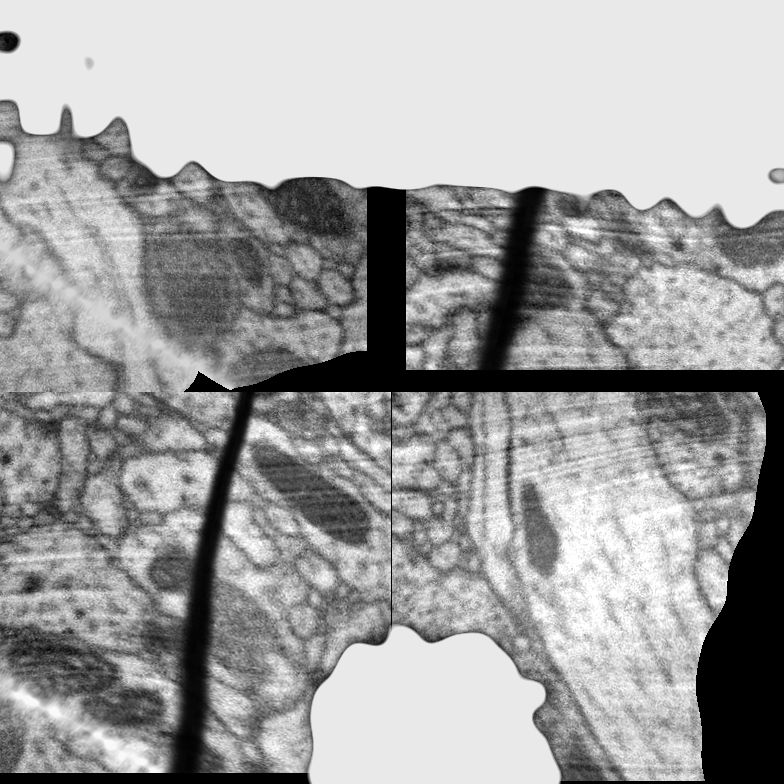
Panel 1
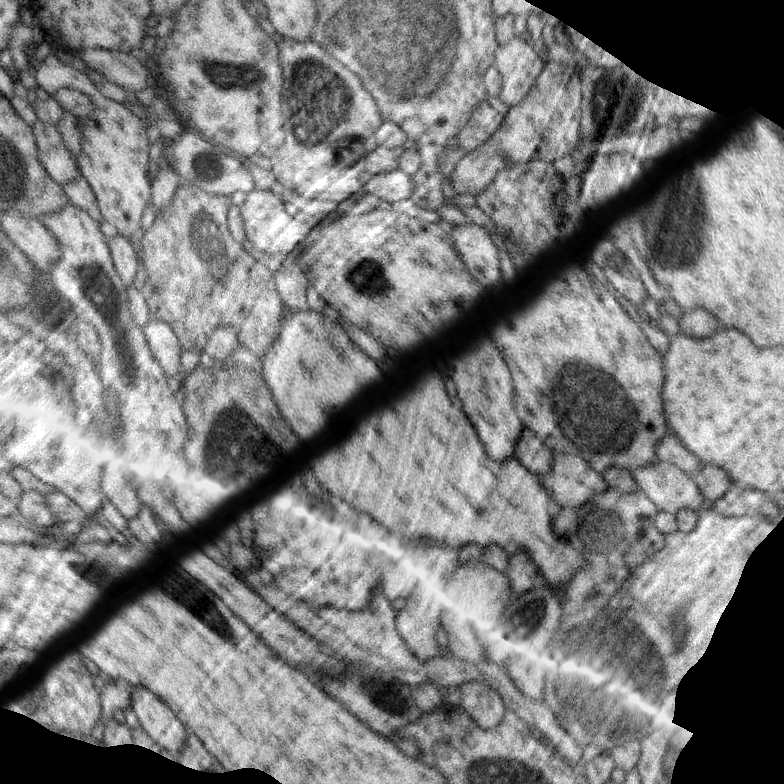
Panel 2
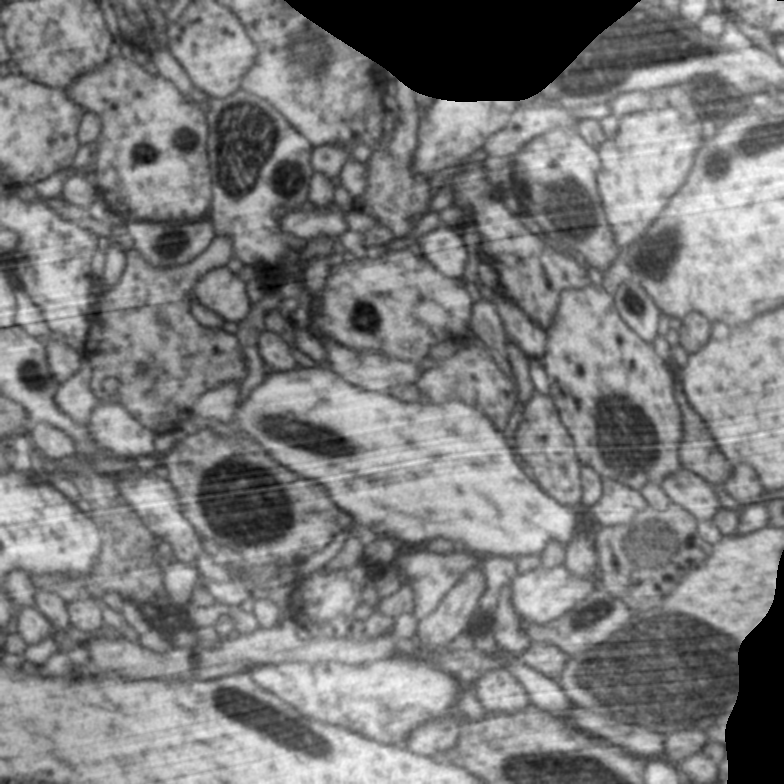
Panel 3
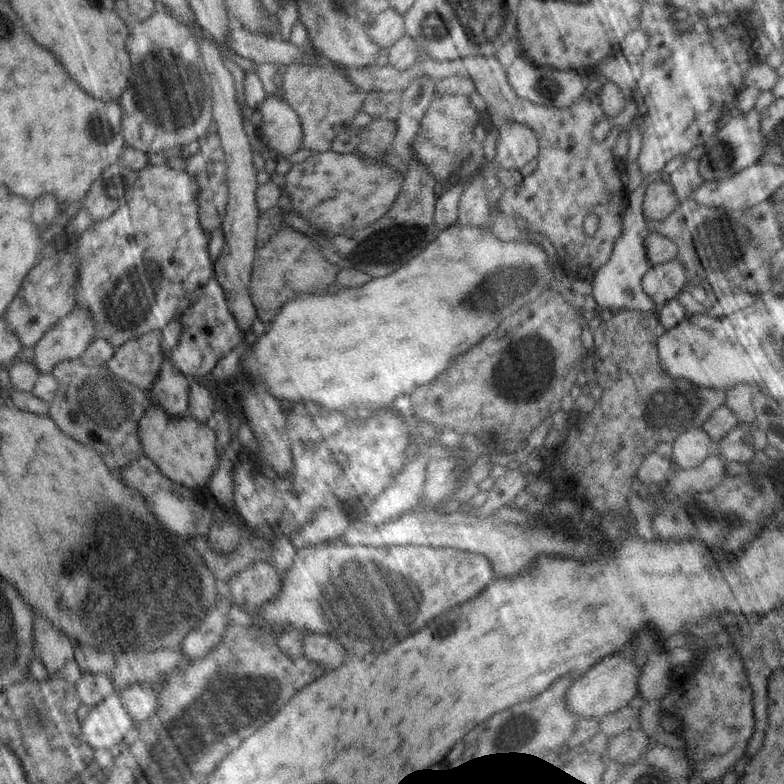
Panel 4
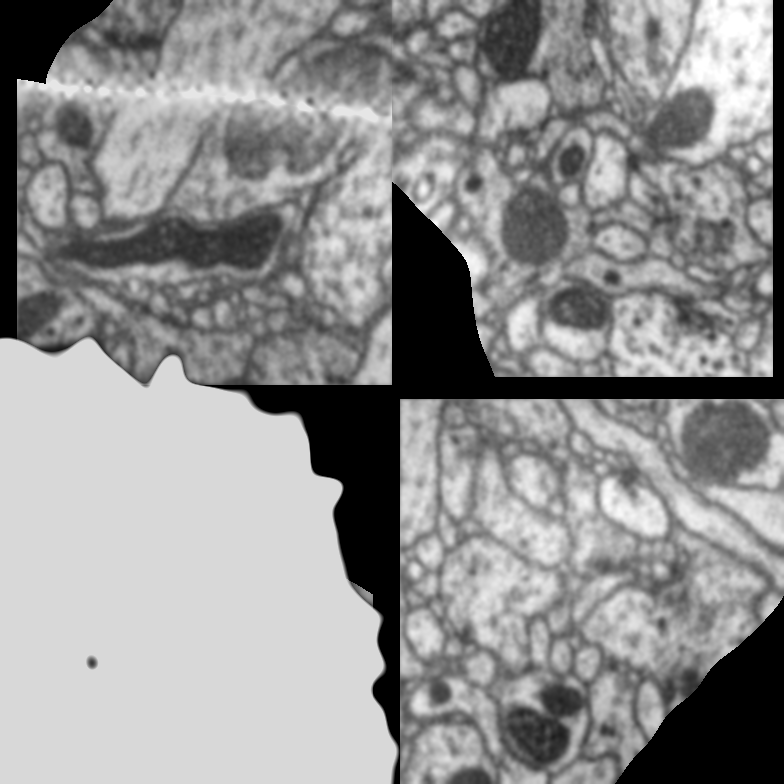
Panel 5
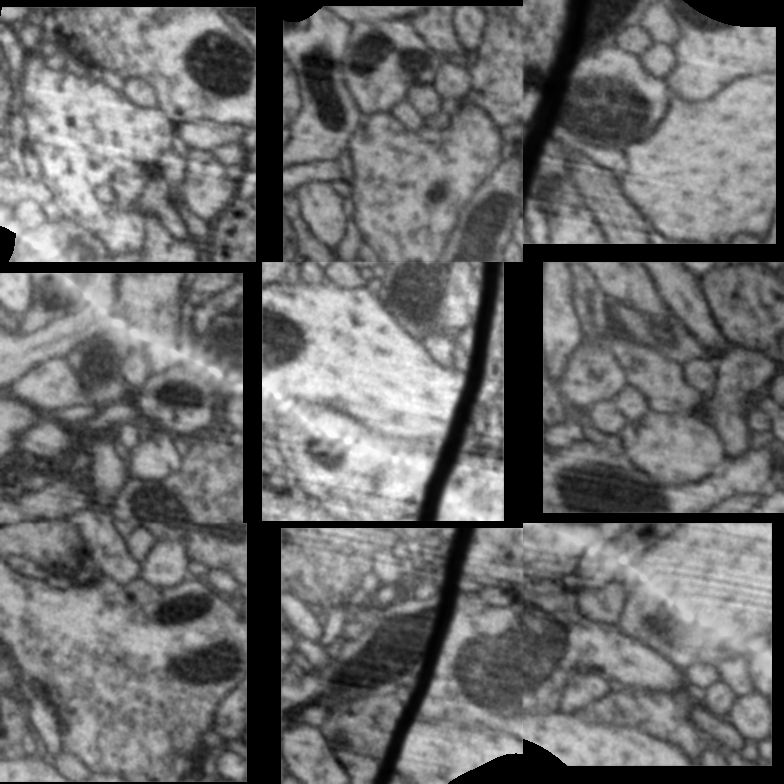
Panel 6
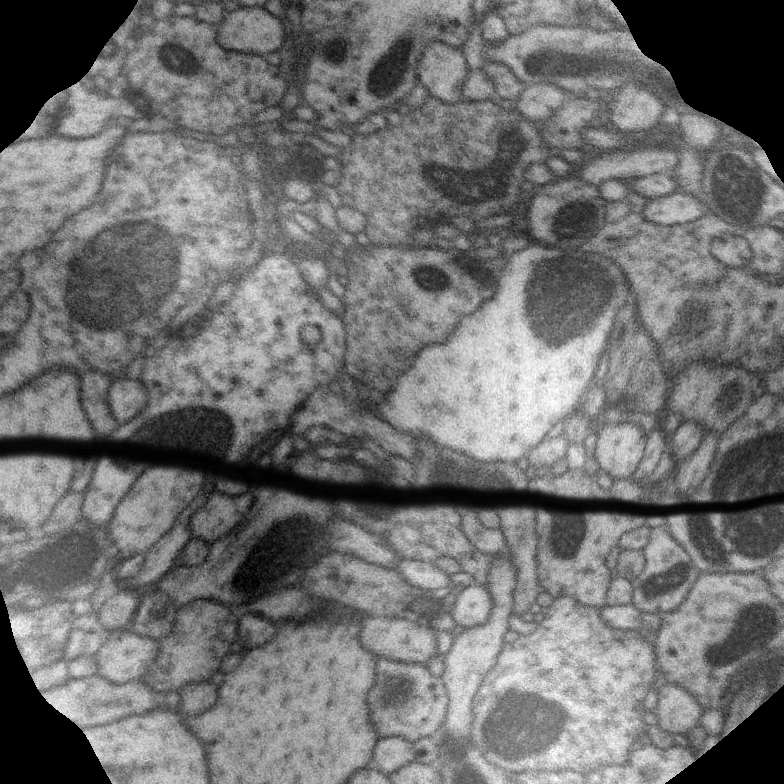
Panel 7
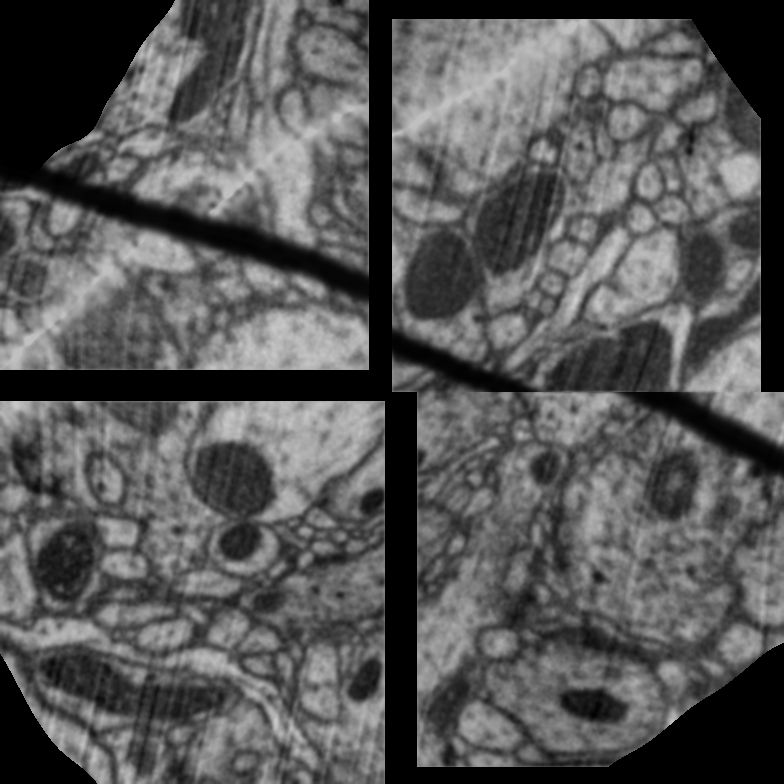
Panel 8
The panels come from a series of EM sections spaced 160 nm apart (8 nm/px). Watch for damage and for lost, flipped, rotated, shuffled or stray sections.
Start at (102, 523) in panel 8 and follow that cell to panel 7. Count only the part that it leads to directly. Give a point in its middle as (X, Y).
(682, 206)

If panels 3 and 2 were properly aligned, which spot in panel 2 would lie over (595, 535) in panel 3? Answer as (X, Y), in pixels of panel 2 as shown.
(540, 512)

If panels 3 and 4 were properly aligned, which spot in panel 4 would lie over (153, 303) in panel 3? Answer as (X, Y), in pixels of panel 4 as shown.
(578, 154)

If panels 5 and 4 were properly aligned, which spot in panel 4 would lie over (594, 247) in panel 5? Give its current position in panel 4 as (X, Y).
(680, 201)

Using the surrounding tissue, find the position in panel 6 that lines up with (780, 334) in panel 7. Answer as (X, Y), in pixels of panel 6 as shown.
(143, 154)

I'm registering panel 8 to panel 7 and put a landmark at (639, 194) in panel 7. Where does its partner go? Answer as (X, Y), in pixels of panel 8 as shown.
(168, 556)

